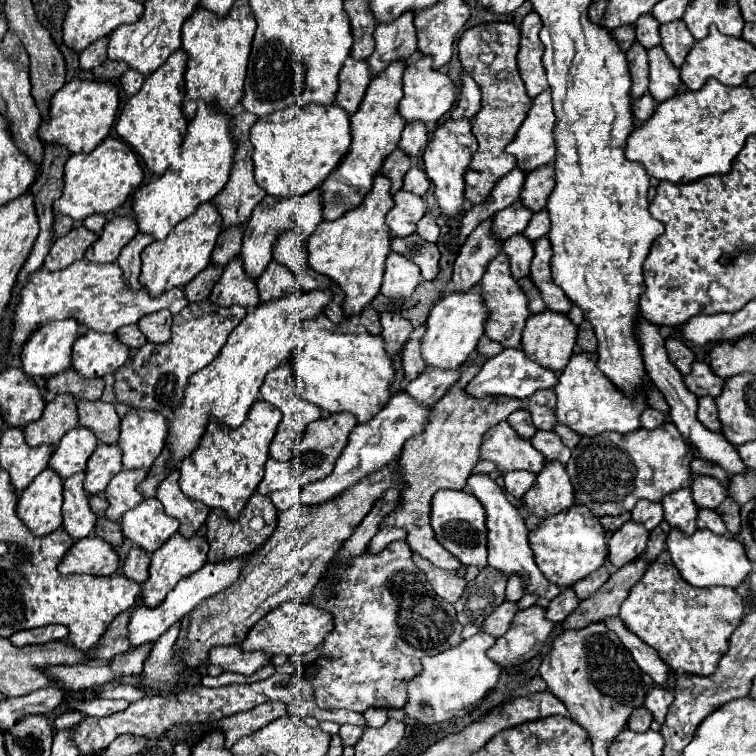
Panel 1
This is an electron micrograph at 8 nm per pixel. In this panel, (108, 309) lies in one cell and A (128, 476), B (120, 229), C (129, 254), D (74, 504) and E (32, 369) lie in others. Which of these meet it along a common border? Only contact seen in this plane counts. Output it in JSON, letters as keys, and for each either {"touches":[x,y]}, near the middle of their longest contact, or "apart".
{"A":"apart","B":{"touches":[99,262]},"C":{"touches":[124,281]},"D":"apart","E":{"touches":[44,325]}}

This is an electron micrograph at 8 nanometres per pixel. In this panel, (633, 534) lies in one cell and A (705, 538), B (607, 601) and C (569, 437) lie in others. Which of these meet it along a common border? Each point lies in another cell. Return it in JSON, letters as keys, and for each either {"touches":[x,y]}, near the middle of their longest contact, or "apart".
{"A":"apart","B":{"touches":[638,555]},"C":"apart"}

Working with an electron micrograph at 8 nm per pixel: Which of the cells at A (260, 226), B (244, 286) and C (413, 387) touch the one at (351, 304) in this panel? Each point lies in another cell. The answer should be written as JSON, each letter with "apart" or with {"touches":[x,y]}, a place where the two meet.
{"A":{"touches":[316,227]},"B":"apart","C":"apart"}

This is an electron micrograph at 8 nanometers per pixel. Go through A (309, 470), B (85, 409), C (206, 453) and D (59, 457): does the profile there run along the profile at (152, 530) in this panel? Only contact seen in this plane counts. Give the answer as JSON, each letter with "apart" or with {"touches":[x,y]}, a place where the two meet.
{"A":"apart","B":"apart","C":"apart","D":"apart"}

